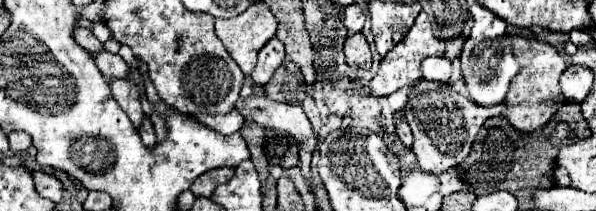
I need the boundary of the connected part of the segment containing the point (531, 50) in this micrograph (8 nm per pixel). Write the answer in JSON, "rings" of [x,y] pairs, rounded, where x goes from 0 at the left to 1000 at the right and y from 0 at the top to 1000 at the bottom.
{"rings":[[[859,171],[859,246],[872,303],[872,332],[856,389],[852,445],[842,474],[842,493],[849,493],[842,559],[849,559],[869,626],[899,626],[913,607],[933,521],[950,483],[936,408],[936,370],[950,332],[950,265],[909,190],[876,171]]]}

